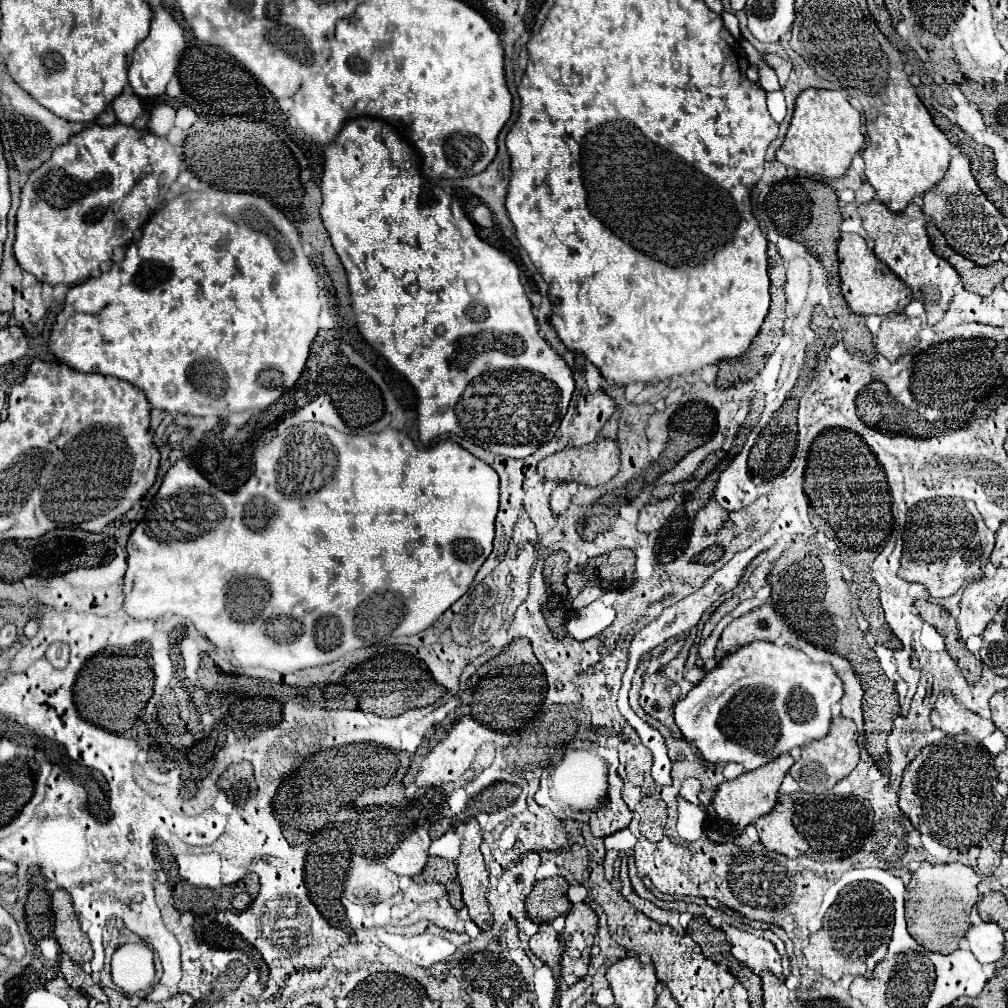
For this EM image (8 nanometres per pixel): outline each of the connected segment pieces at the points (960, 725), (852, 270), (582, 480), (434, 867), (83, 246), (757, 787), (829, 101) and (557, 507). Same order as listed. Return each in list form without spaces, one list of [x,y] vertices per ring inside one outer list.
[[[942,692],[934,704],[934,710],[930,714],[932,724],[938,726],[946,736],[978,736],[982,742],[986,736],[992,734],[992,722],[984,722],[982,716],[962,708],[952,692]]]
[[[842,234],[838,244],[838,266],[842,294],[848,302],[848,308],[856,314],[902,312],[912,300],[910,288],[884,262],[874,256],[868,242],[858,234]]]
[[[602,438],[596,442],[590,442],[586,446],[572,446],[572,448],[564,448],[560,452],[554,452],[552,456],[544,458],[538,462],[538,472],[546,478],[546,480],[558,480],[558,482],[572,482],[576,480],[578,484],[590,484],[590,486],[598,486],[608,482],[610,478],[614,478],[618,474],[620,468],[620,450],[618,450],[618,442],[610,440],[610,438]]]
[[[428,858],[426,868],[422,870],[422,874],[416,876],[416,880],[434,880],[434,882],[442,882],[448,890],[448,898],[450,900],[462,900],[460,894],[460,884],[458,884],[458,876],[456,876],[456,864],[448,862],[444,858]]]
[[[96,122],[72,134],[66,144],[52,150],[52,156],[34,172],[30,172],[22,188],[22,204],[16,214],[14,256],[22,270],[34,274],[46,284],[78,284],[92,276],[92,270],[110,260],[114,248],[124,246],[134,232],[160,206],[158,196],[166,196],[168,186],[180,172],[180,158],[174,146],[148,130],[136,130],[126,124],[100,126]]]
[[[782,754],[778,758],[774,758],[772,762],[752,770],[752,772],[744,772],[742,776],[730,780],[730,782],[722,782],[712,798],[712,810],[722,818],[728,820],[738,832],[744,832],[744,828],[748,824],[754,824],[760,816],[768,814],[774,804],[776,804],[776,796],[778,796],[778,788],[780,782],[784,778],[784,774],[788,772],[788,768],[794,764],[790,754]]]
[[[806,88],[796,98],[792,122],[784,144],[776,152],[776,160],[810,176],[836,178],[846,174],[854,154],[862,150],[862,142],[860,112],[838,90]]]
[[[558,484],[556,486],[556,490],[552,492],[552,498],[550,498],[550,506],[552,506],[554,514],[560,514],[560,512],[564,512],[570,506],[568,484]]]

